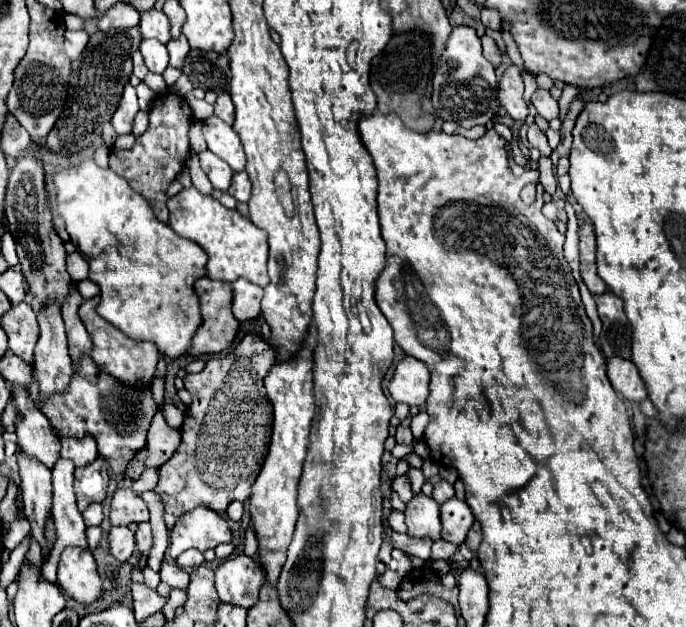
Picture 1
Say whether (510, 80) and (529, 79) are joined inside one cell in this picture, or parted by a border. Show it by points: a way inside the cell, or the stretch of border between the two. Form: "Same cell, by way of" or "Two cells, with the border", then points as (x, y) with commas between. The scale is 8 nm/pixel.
Two cells, with the border (521, 71), (525, 88), (523, 97), (527, 104)

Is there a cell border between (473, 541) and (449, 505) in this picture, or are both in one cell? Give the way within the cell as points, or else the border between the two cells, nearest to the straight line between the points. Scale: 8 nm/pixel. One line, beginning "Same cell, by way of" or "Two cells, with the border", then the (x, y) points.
Two cells, with the border (464, 543), (466, 541), (468, 532), (470, 531), (470, 528), (474, 525), (475, 521)

